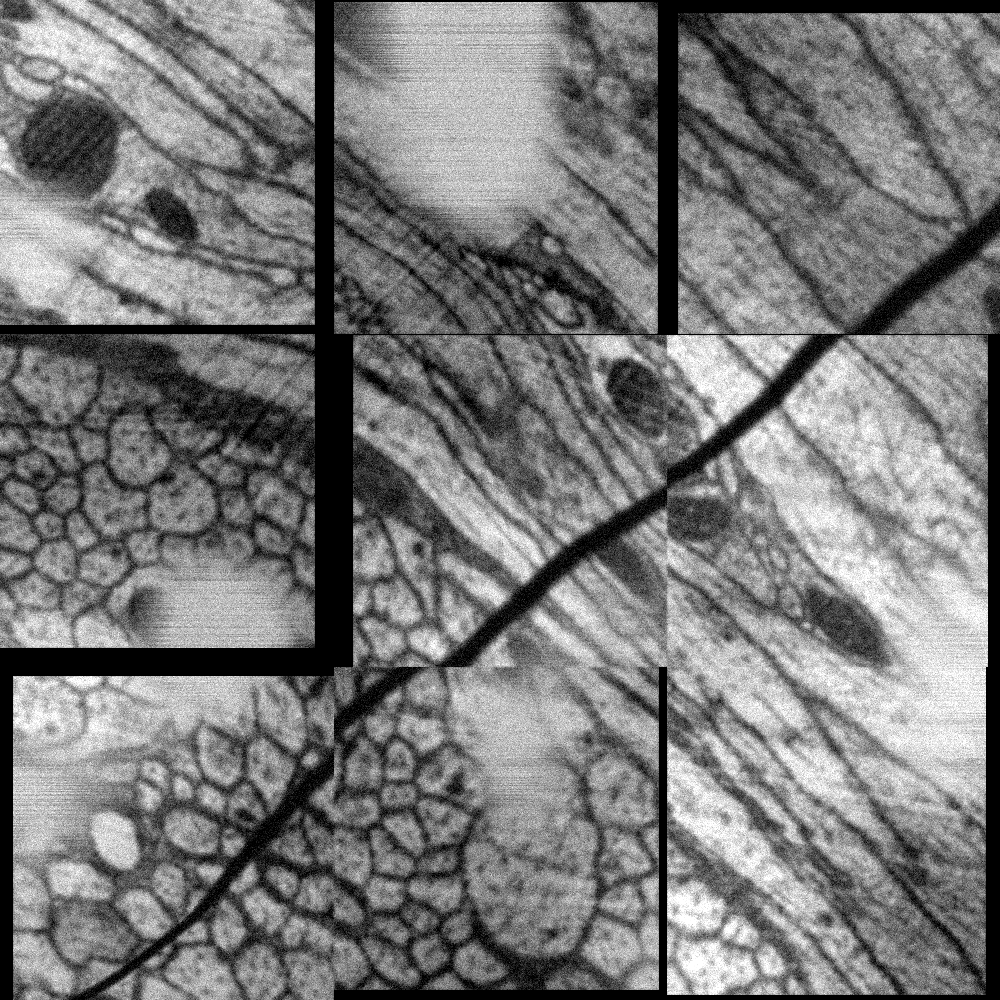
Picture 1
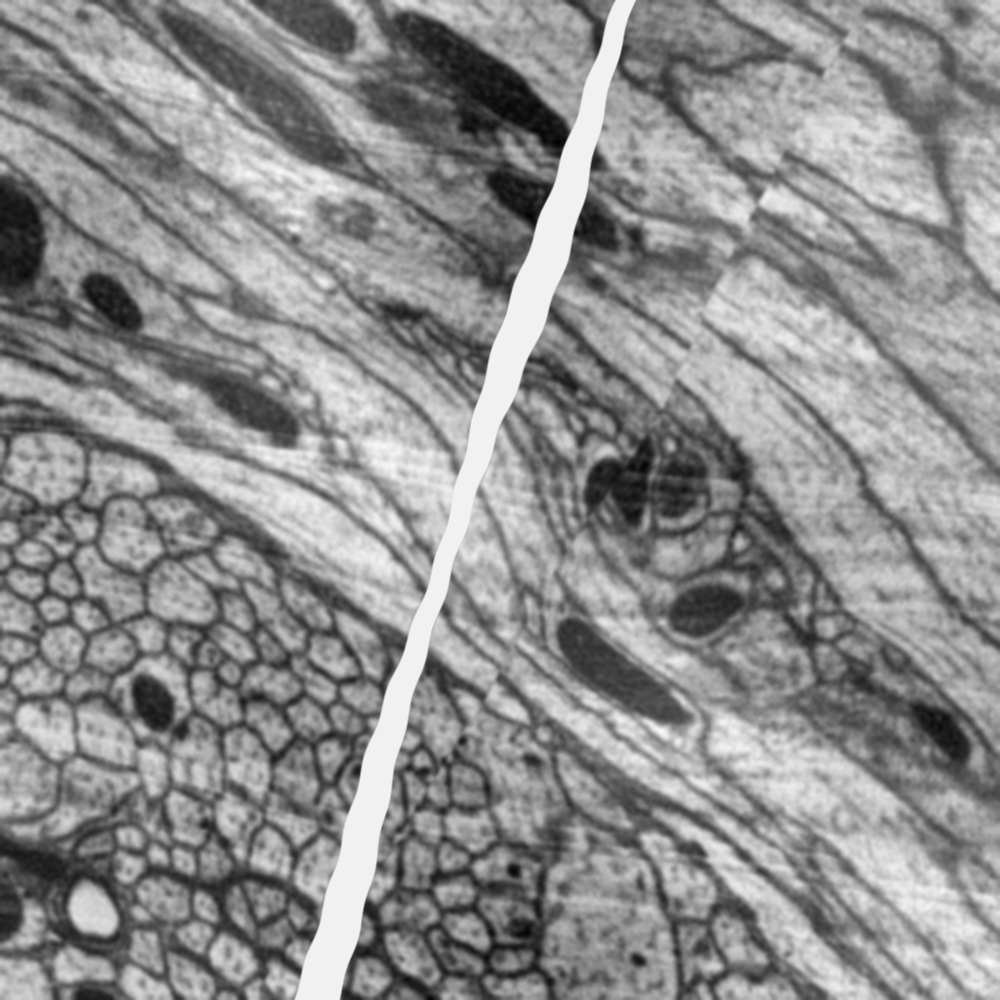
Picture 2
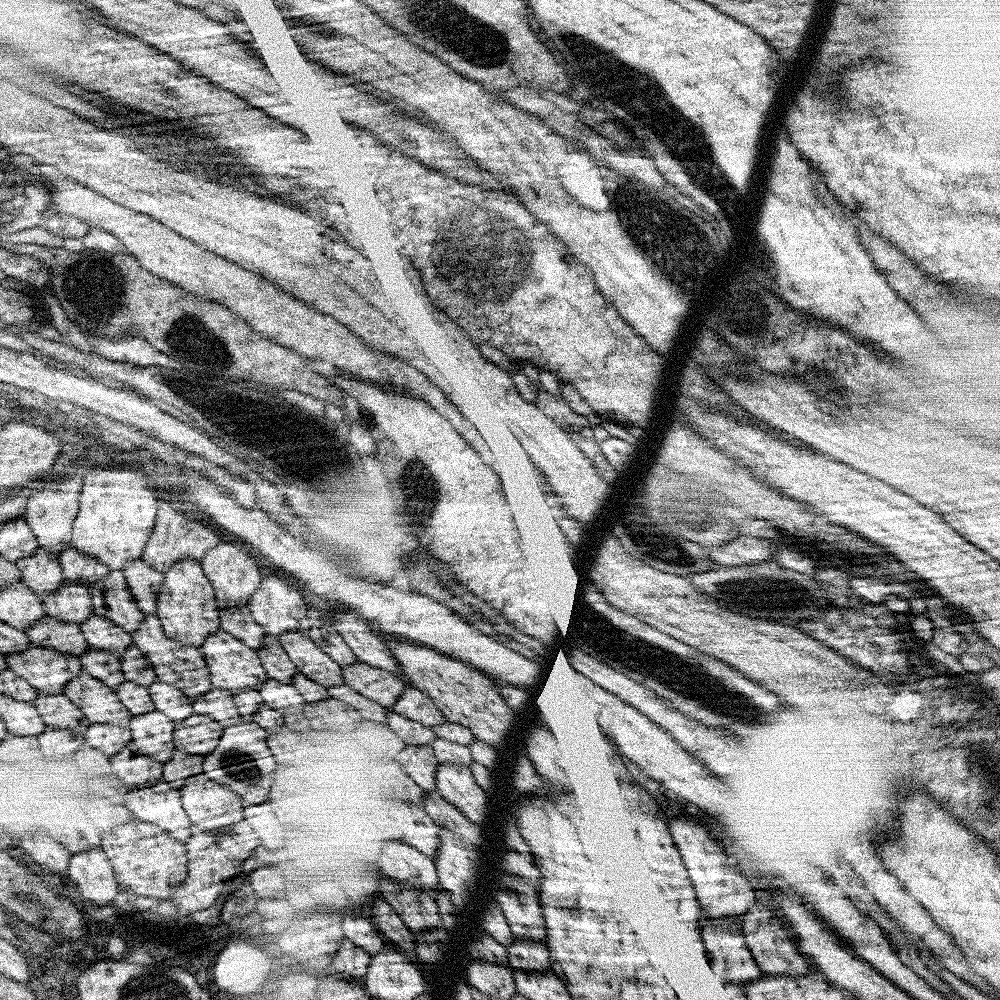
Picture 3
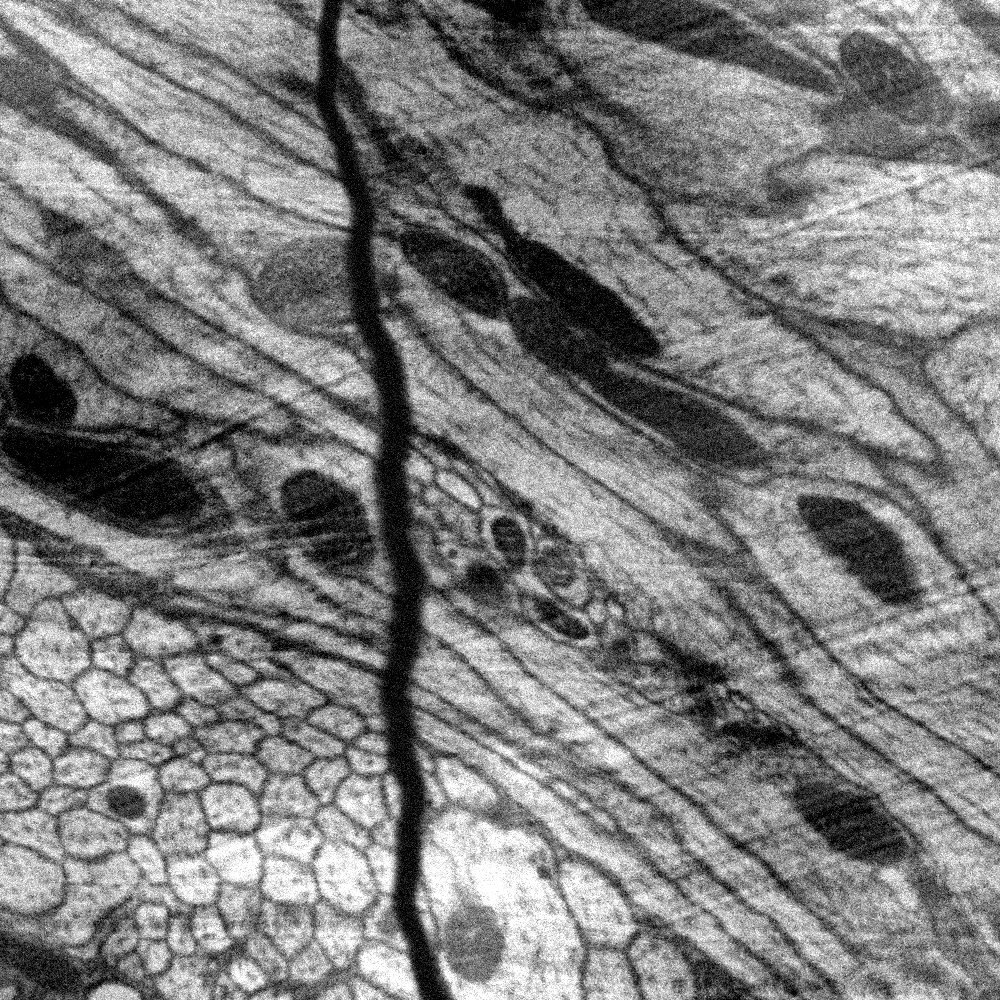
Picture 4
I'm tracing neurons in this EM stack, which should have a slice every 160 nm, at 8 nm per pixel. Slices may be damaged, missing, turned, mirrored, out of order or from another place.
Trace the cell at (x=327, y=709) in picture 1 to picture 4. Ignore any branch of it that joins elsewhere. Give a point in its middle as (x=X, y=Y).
(x=284, y=795)

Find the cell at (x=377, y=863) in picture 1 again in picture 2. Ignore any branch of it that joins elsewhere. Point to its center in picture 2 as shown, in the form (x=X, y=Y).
(x=459, y=960)

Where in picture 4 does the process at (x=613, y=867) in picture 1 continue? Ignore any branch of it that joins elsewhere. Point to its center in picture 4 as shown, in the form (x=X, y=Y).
(x=614, y=985)

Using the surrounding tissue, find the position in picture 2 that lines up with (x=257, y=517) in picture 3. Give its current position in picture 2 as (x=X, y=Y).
(x=195, y=450)

